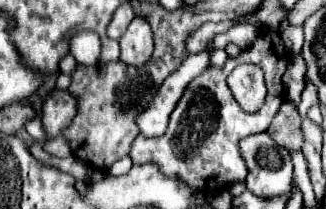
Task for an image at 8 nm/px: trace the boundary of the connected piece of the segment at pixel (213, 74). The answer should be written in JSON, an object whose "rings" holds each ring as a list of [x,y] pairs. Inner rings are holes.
{"rings":[[[264,31],[256,43],[248,49],[244,49],[238,57],[228,59],[222,67],[208,67],[202,75],[192,79],[178,101],[176,109],[170,115],[170,123],[164,135],[146,139],[138,135],[134,139],[130,149],[130,159],[134,165],[146,165],[154,163],[164,175],[176,177],[182,183],[190,185],[192,189],[206,191],[216,187],[226,187],[236,181],[244,181],[248,171],[246,163],[240,157],[238,143],[240,139],[266,131],[272,123],[276,111],[282,105],[282,75],[288,67],[288,51],[284,47],[284,41],[276,31]],[[242,63],[254,63],[264,69],[264,79],[268,85],[268,101],[264,101],[262,109],[258,113],[244,113],[236,99],[232,97],[232,91],[228,89],[226,77],[236,65]]]}

